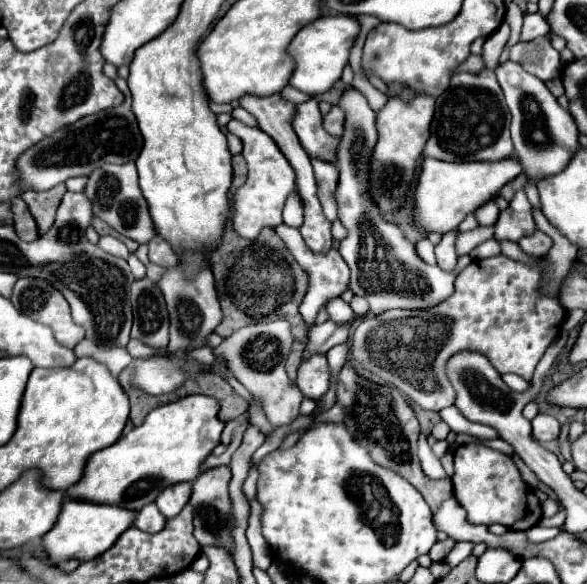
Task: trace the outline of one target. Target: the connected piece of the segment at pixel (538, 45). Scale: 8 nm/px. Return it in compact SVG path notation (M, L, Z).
M551 32L545 36L539 36L531 42L520 42L509 48L509 58L523 66L529 74L537 76L539 80L553 80L561 76L561 60L559 52L551 46L549 40Z

